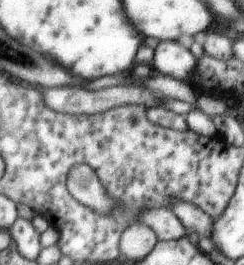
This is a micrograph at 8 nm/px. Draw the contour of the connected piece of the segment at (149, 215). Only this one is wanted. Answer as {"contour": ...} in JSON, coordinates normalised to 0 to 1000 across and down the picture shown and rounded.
{"contour":[[[701,785],[598,792],[566,830],[619,853],[648,879],[656,909],[738,906],[779,883],[758,838]]]}

